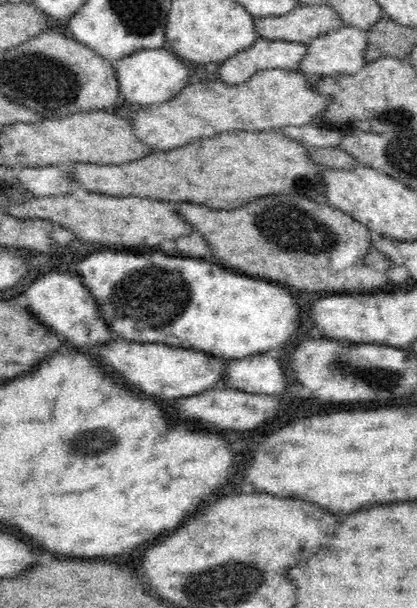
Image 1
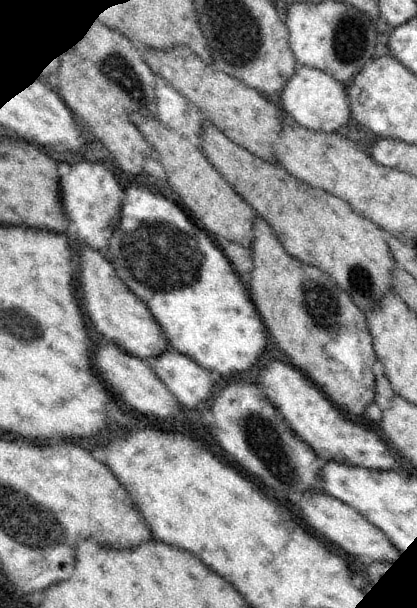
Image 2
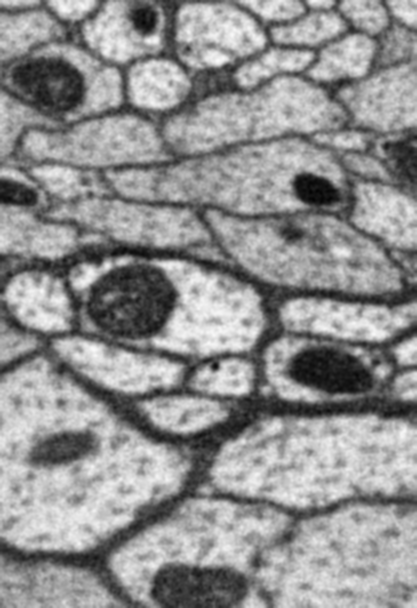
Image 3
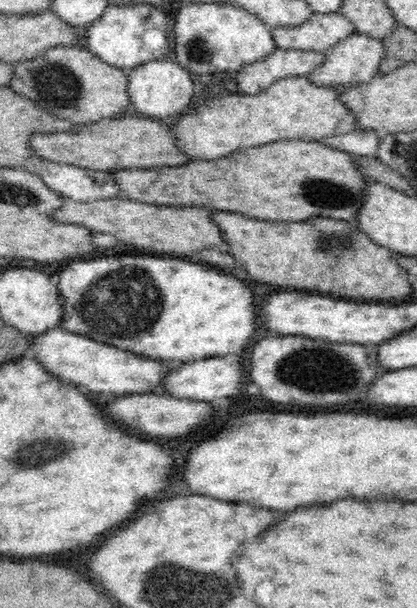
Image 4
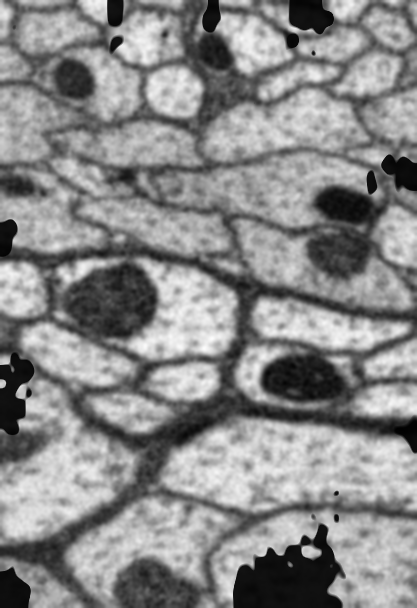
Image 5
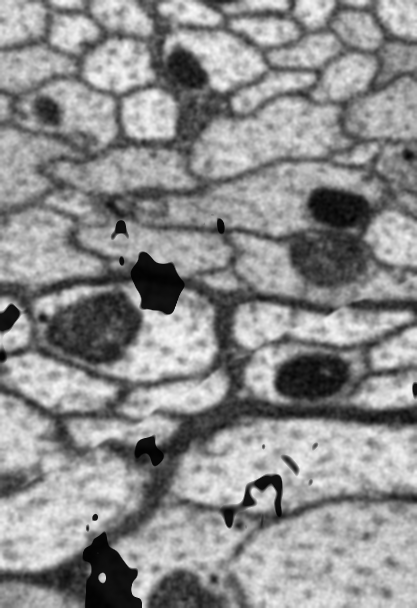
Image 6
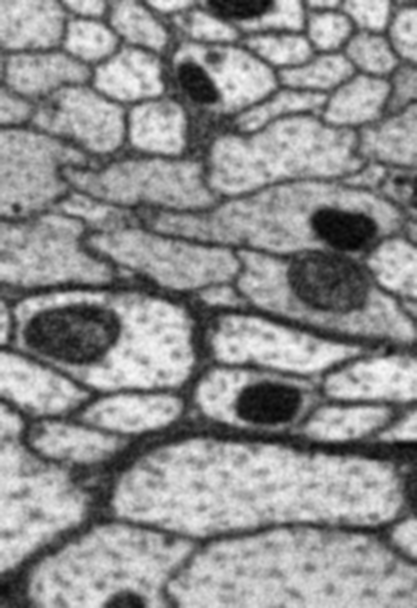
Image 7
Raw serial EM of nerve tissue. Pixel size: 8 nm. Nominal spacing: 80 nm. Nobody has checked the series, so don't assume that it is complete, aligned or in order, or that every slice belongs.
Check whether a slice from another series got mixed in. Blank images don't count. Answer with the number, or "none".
none

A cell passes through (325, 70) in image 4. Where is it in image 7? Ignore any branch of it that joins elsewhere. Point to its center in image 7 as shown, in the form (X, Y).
(360, 102)

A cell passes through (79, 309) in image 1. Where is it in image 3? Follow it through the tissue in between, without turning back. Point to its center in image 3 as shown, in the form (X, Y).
(41, 302)

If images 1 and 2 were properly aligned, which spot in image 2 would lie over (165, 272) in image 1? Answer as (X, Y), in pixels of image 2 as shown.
(197, 251)

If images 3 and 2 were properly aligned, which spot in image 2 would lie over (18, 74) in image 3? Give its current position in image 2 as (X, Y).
(217, 6)

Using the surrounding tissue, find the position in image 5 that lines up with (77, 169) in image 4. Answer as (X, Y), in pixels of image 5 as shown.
(85, 163)

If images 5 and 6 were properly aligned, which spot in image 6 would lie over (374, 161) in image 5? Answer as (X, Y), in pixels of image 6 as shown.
(351, 160)

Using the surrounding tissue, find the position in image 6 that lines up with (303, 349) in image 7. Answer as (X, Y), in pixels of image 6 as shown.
(333, 322)

